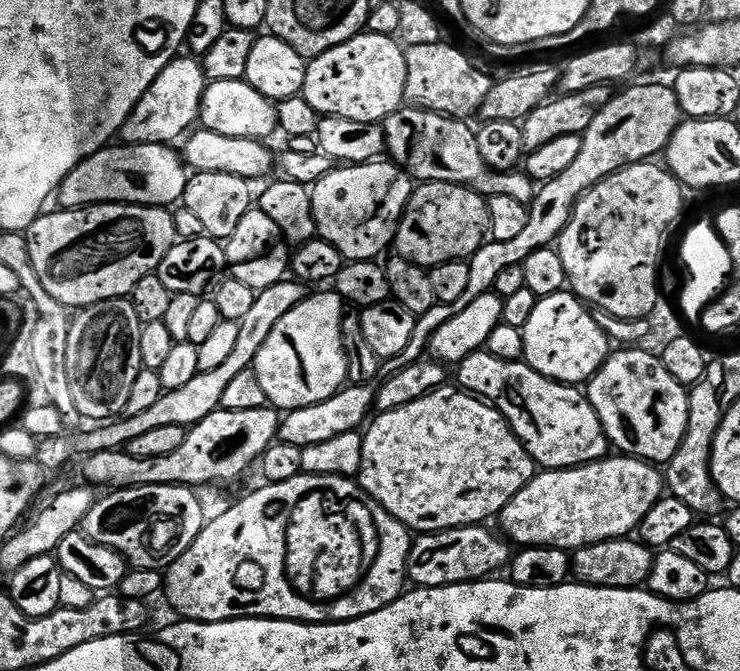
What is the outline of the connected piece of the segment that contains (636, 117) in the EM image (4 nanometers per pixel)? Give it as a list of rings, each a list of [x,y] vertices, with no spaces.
[[[644,84],[628,88],[622,93],[615,93],[612,100],[599,111],[597,118],[594,118],[584,132],[581,153],[574,158],[573,165],[558,177],[545,181],[535,191],[532,203],[529,204],[528,222],[522,233],[511,242],[487,241],[473,256],[469,257],[469,285],[466,286],[465,293],[456,302],[437,303],[430,310],[426,310],[426,314],[419,316],[414,338],[410,338],[410,346],[406,346],[402,354],[386,362],[387,371],[394,373],[400,368],[425,359],[432,343],[432,335],[438,329],[446,326],[450,318],[462,314],[475,298],[480,297],[484,292],[491,291],[495,287],[498,276],[507,267],[523,264],[534,250],[553,245],[564,232],[577,202],[585,192],[626,165],[645,163],[661,155],[668,147],[670,138],[683,118],[681,107],[678,106],[676,91],[671,85]]]

